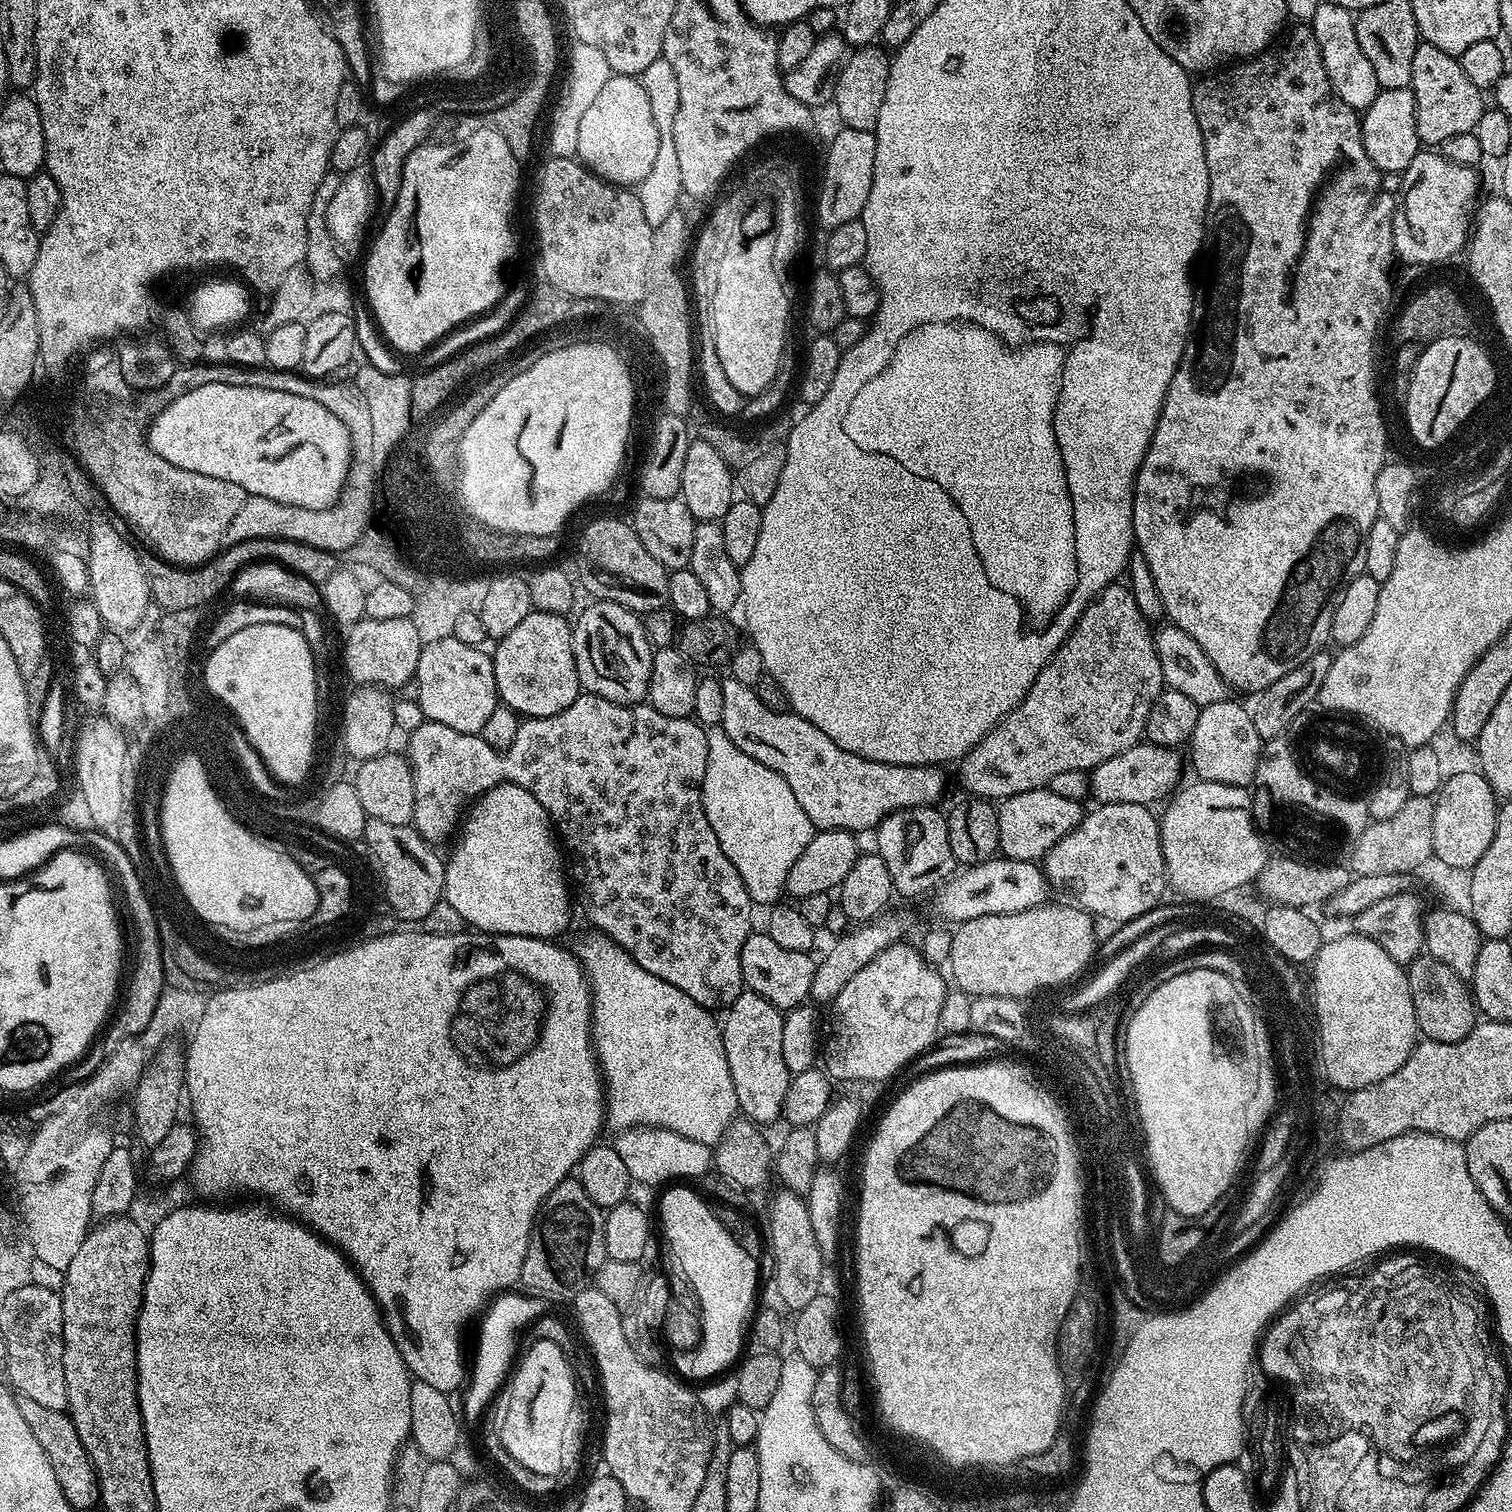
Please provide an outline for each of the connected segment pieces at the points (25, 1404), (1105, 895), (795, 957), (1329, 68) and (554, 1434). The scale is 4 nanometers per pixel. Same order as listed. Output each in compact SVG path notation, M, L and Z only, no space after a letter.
M16 1396L16 1405L22 1413L26 1426L30 1426L34 1438L38 1438L38 1446L46 1450L46 1458L50 1458L50 1466L54 1466L54 1478L58 1478L58 1486L62 1486L62 1494L66 1502L74 1510L80 1508L96 1508L100 1503L100 1487L96 1484L96 1471L92 1460L86 1454L86 1446L82 1446L82 1438L78 1438L78 1430L74 1430L74 1422L67 1411L59 1412L41 1406L25 1396Z
M1101 804L1093 809L1074 831L1048 851L1042 861L1044 875L1055 887L1057 884L1069 888L1076 895L1075 903L1093 917L1116 920L1112 922L1133 920L1161 903L1165 899L1164 888L1169 887L1157 813L1152 813L1146 804Z
M764 930L753 931L742 946L741 974L747 991L756 992L781 1010L799 1008L811 997L815 970L816 960L809 953L782 950Z
M1320 2L1310 23L1314 38L1318 42L1318 50L1322 54L1322 66L1326 66L1326 74L1330 78L1330 86L1346 102L1346 106L1363 110L1374 102L1381 87L1378 77L1374 75L1374 66L1362 54L1362 46L1358 46L1356 18L1353 9L1334 6L1330 2Z
M533 1339L531 1343L528 1353L519 1357L511 1373L509 1392L506 1392L508 1409L506 1418L498 1426L498 1435L504 1449L518 1463L526 1466L526 1470L556 1477L556 1468L560 1468L560 1436L564 1436L564 1424L568 1424L568 1408L572 1408L572 1403L578 1399L576 1380L572 1377L573 1361L554 1342Z

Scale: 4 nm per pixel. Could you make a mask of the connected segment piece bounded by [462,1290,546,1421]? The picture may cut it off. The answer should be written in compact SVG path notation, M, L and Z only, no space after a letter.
M508 1290L497 1295L487 1305L483 1313L484 1321L480 1324L480 1341L476 1344L476 1361L470 1364L470 1379L467 1381L468 1393L464 1396L464 1412L462 1416L465 1421L476 1420L480 1415L485 1415L486 1409L497 1399L500 1387L505 1387L510 1373L514 1368L514 1361L517 1359L516 1339L524 1327L545 1315L546 1304L539 1296L525 1294L523 1291Z

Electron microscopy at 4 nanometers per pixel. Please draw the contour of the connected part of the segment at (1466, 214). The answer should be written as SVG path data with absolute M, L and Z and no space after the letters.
M1422 150L1410 162L1400 184L1404 191L1402 210L1392 213L1392 250L1405 265L1440 264L1467 245L1478 207L1476 174L1476 168L1458 166L1436 150Z

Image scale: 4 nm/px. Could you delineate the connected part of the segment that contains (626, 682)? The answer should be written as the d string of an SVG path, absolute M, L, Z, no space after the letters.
M596 600L582 609L572 624L572 649L578 670L581 689L585 693L601 696L615 704L634 705L648 695L650 670L652 669L653 644L644 631L644 621L630 608L615 604L613 600Z

